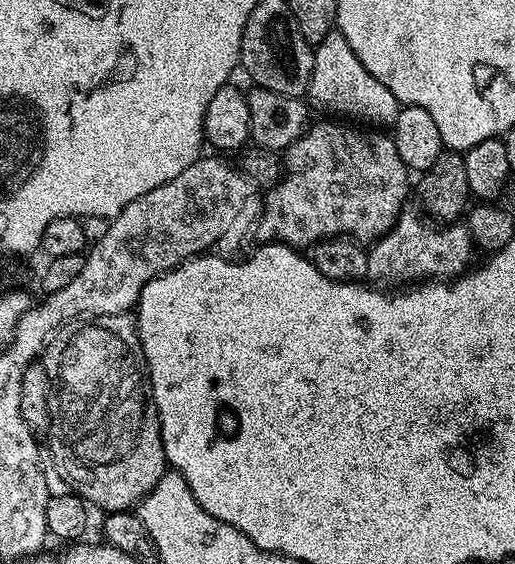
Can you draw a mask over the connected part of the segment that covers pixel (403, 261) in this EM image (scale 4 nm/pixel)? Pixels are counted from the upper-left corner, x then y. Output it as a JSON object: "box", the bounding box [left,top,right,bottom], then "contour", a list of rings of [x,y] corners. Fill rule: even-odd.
{"box":[366,209,475,281],"contour":[[[404,209],[399,213],[392,227],[369,244],[366,253],[368,257],[367,276],[371,280],[449,281],[457,279],[471,266],[470,251],[475,250],[465,222],[450,221],[445,225],[435,225],[421,210],[410,210]]]}

